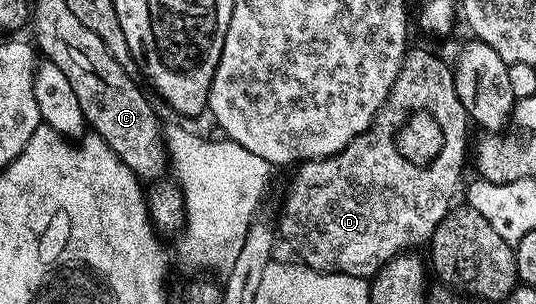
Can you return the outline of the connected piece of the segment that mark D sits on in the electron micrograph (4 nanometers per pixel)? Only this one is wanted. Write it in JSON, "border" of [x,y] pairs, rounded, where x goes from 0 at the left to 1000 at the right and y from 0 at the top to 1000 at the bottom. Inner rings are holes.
{"border":[[[761,164],[759,184],[752,194],[748,214],[748,240],[741,240],[741,266],[733,266],[733,293],[726,306],[722,339],[709,359],[700,388],[700,401],[692,408],[690,424],[681,438],[674,438],[659,464],[651,464],[651,477],[644,477],[644,490],[636,490],[625,510],[618,510],[612,523],[582,523],[578,536],[567,536],[556,553],[558,563],[550,576],[550,592],[543,602],[543,618],[535,628],[535,658],[528,668],[528,697],[521,707],[521,734],[517,730],[517,760],[528,786],[552,826],[556,862],[567,878],[582,878],[586,891],[604,891],[606,898],[636,898],[651,911],[674,911],[690,921],[709,891],[728,852],[737,842],[754,836],[761,819],[774,819],[780,799],[795,803],[802,789],[804,773],[815,753],[815,740],[843,691],[845,671],[851,664],[849,638],[858,638],[856,599],[864,589],[864,533],[875,523],[875,477],[871,490],[871,418],[875,421],[875,395],[871,388],[871,362],[868,345],[860,345],[860,332],[853,319],[853,293],[849,289],[849,237],[826,194],[817,194],[804,168],[774,168]],[[776,365],[797,365],[799,375],[812,388],[815,424],[823,424],[823,451],[826,474],[819,480],[819,500],[804,520],[802,536],[784,543],[763,530],[744,500],[744,484],[737,470],[737,447],[746,418],[759,398],[761,378]]]}

